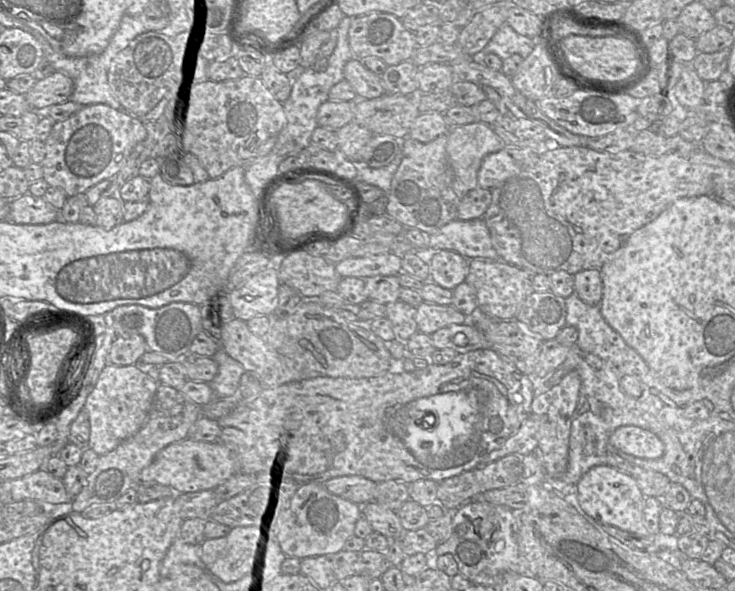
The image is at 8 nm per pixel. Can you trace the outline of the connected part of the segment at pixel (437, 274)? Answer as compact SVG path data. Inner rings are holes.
M450 250L433 251L428 264L428 281L449 290L465 282L469 270L469 260Z

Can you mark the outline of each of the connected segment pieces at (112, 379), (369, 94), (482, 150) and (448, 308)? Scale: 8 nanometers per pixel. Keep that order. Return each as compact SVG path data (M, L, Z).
M139 361L132 365L126 365L126 366L117 366L117 365L107 365L99 375L99 378L97 380L97 383L91 393L88 395L84 408L87 411L88 419L89 419L89 425L90 425L90 436L89 436L89 442L88 442L88 448L93 450L98 456L105 455L115 449L121 442L125 441L126 439L132 437L135 433L139 431L139 429L143 426L145 423L149 411L152 406L152 402L155 396L155 393L158 389L158 381L154 381L151 379L147 373L145 372L146 367L159 367L155 365L142 365L139 363Z
M357 57L346 63L343 74L344 80L349 82L358 98L372 99L385 94L381 75L366 68Z
M473 121L456 127L448 127L446 152L454 171L453 189L462 198L470 190L478 187L478 171L483 158L506 147L491 125Z
M423 301L416 307L415 320L418 332L431 335L449 325L461 325L468 321L468 316L453 305L438 305Z

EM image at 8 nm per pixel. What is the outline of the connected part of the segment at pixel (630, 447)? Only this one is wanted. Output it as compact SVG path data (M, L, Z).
M633 425L614 430L609 444L625 454L644 459L658 459L665 452L664 443L655 433Z

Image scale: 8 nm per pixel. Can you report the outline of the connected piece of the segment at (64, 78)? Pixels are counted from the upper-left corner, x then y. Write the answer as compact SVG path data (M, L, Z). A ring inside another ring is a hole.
M54 72L36 81L25 94L30 110L43 111L50 106L69 101L73 80L63 72Z

